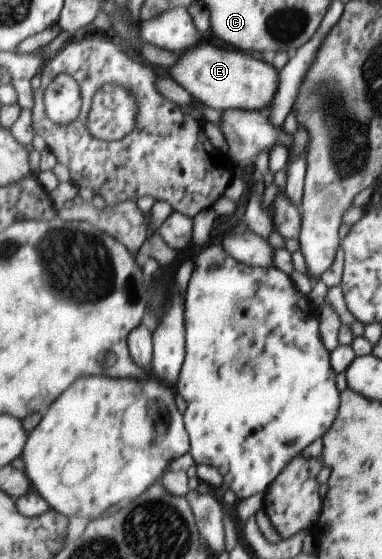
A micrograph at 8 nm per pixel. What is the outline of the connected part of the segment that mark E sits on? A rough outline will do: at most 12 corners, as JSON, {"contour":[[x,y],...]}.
{"contour":[[197,44],[165,70],[215,111],[265,110],[281,79],[249,53]]}

